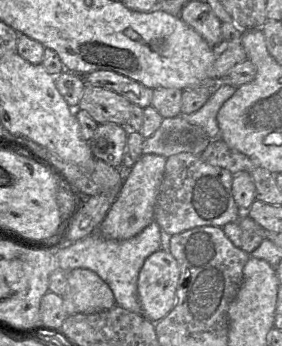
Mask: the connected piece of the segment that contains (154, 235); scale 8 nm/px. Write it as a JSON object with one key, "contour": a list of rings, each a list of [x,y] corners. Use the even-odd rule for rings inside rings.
{"contour":[[[154,220],[141,233],[126,239],[105,239],[94,232],[76,242],[55,250],[58,268],[71,271],[76,268],[89,269],[95,272],[112,290],[116,305],[135,314],[141,314],[137,281],[145,260],[161,248],[161,227]]]}

